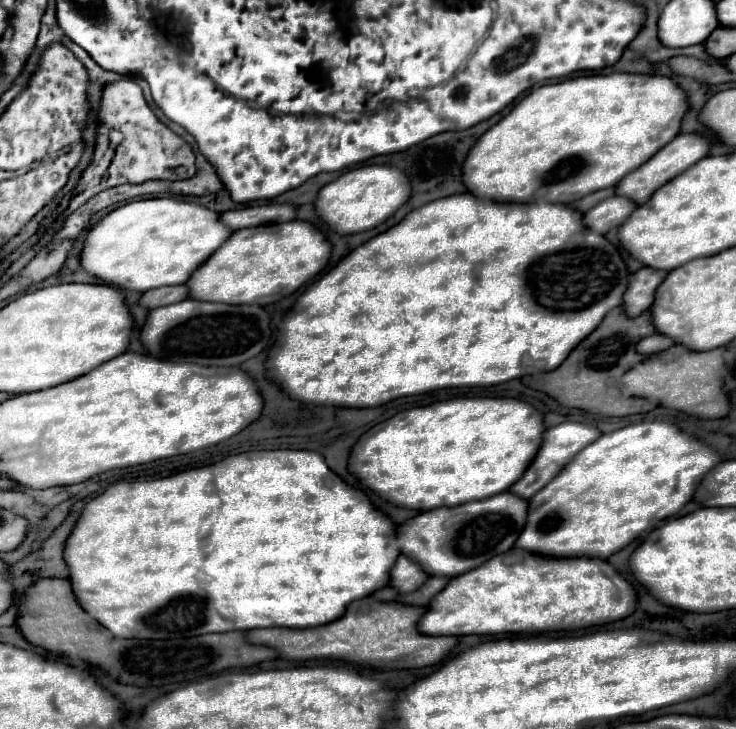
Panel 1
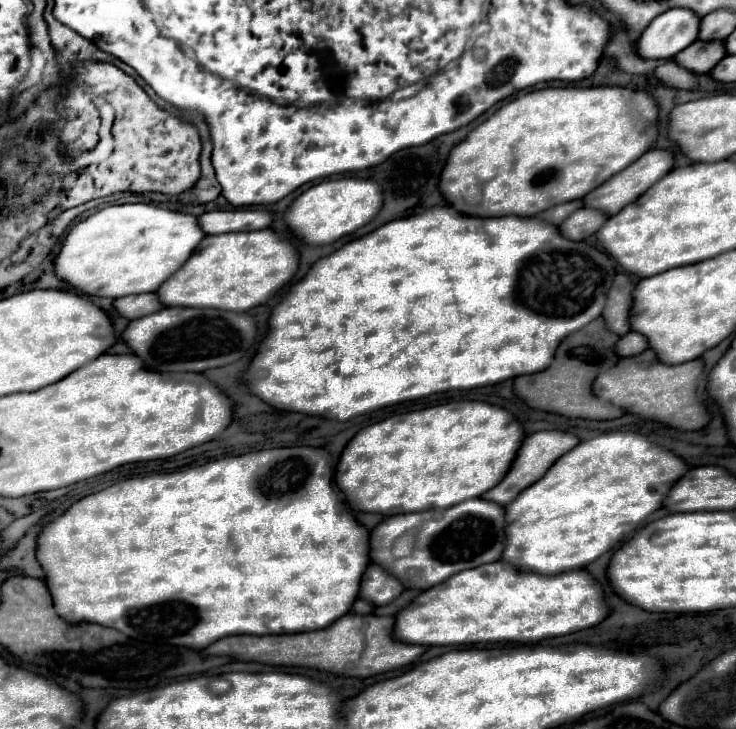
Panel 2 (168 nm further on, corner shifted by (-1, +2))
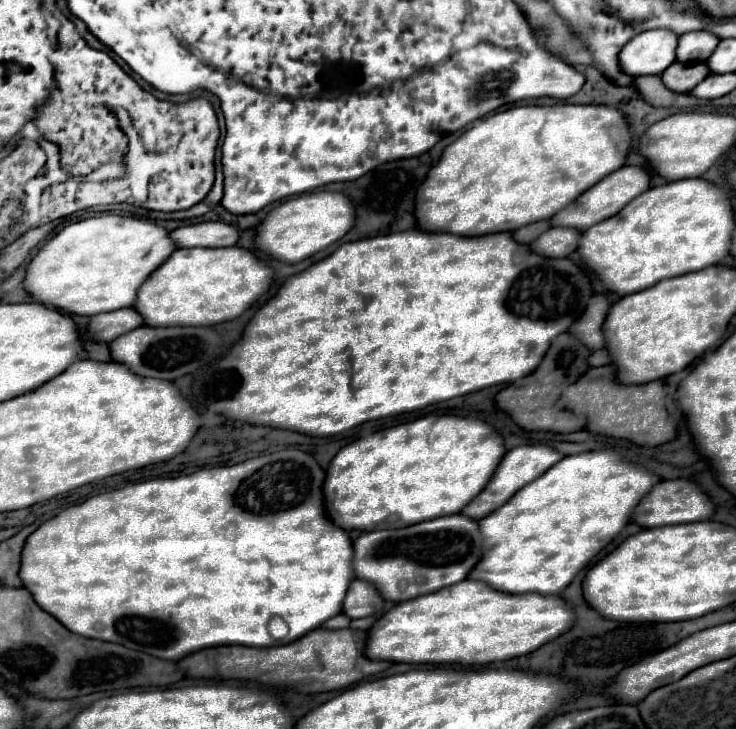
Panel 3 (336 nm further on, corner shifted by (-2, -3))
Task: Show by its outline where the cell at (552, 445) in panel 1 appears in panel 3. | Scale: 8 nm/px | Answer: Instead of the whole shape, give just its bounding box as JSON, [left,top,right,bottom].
[461,444,563,520]

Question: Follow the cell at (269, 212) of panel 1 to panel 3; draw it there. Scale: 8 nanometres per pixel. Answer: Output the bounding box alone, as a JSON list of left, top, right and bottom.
[171,222,239,248]

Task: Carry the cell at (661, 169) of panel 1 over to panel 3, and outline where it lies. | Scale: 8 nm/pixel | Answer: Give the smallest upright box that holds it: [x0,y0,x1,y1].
[551,166,649,230]

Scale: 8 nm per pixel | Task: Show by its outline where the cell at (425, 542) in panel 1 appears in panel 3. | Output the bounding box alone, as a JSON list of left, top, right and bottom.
[353,514,481,602]

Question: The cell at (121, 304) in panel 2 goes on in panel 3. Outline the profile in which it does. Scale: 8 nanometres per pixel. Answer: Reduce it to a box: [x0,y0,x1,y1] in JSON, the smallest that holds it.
[87,308,143,342]

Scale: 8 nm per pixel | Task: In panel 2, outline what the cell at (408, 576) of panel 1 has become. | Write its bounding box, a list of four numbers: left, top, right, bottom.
[360,563,404,605]

